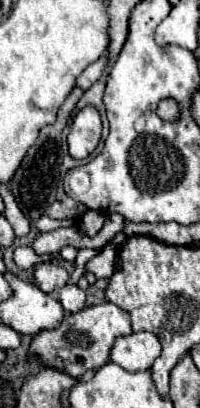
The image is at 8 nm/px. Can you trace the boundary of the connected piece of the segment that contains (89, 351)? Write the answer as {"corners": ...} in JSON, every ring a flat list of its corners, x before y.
{"corners":[[105,300,93,306,83,308,79,314,67,314,65,322,57,330,43,330,33,336,29,346,29,358,37,360,53,360,51,368,67,372,71,378,81,378,87,370,97,370,109,362,109,352,113,348,115,338,131,334,131,320,129,314,115,306,113,302]]}

